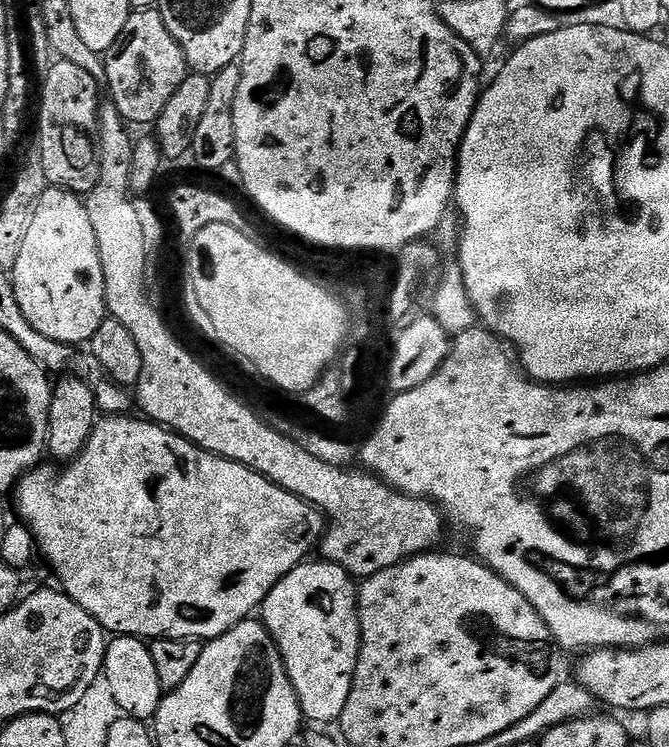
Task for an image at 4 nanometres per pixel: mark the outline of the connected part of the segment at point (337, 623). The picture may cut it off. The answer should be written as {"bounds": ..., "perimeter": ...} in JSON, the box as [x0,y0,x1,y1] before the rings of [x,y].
{"bounds":[262,558,360,726],"perimeter":[[[323,558],[317,561],[317,564],[299,564],[290,570],[290,574],[286,574],[284,580],[277,582],[263,602],[262,623],[282,654],[286,674],[290,674],[290,682],[298,694],[303,719],[313,720],[312,724],[316,726],[328,726],[324,724],[335,725],[339,721],[342,710],[346,710],[346,702],[350,699],[360,653],[360,614],[354,577],[342,566],[329,564]]]}

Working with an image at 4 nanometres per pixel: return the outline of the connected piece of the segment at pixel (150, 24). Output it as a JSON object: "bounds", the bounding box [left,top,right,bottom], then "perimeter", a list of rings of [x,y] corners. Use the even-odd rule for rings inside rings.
{"bounds":[103,10,190,125],"perimeter":[[[136,10],[126,22],[122,34],[118,34],[118,42],[103,53],[104,80],[110,102],[115,105],[122,118],[129,125],[155,125],[156,120],[166,110],[166,102],[174,98],[174,90],[182,86],[182,82],[190,75],[186,58],[182,54],[182,46],[174,42],[170,30],[166,30],[166,22],[162,22],[159,11]]]}

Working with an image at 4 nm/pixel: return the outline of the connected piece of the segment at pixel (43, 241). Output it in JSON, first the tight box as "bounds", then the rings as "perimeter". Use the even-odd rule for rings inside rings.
{"bounds":[10,186,108,346],"perimeter":[[[51,186],[45,188],[43,194],[40,195],[40,200],[36,204],[35,210],[32,211],[28,229],[22,238],[22,250],[18,250],[18,262],[14,262],[14,266],[10,270],[10,279],[12,281],[12,289],[14,290],[14,298],[18,298],[18,306],[22,306],[22,314],[26,314],[26,322],[30,322],[30,326],[34,326],[34,330],[38,330],[38,334],[42,334],[54,342],[62,342],[63,344],[73,346],[84,346],[92,341],[94,330],[98,330],[98,326],[102,326],[108,307],[104,297],[102,262],[98,258],[98,238],[94,234],[94,226],[90,226],[90,214],[88,213],[87,203],[77,193],[68,192],[65,188],[53,188]]]}

